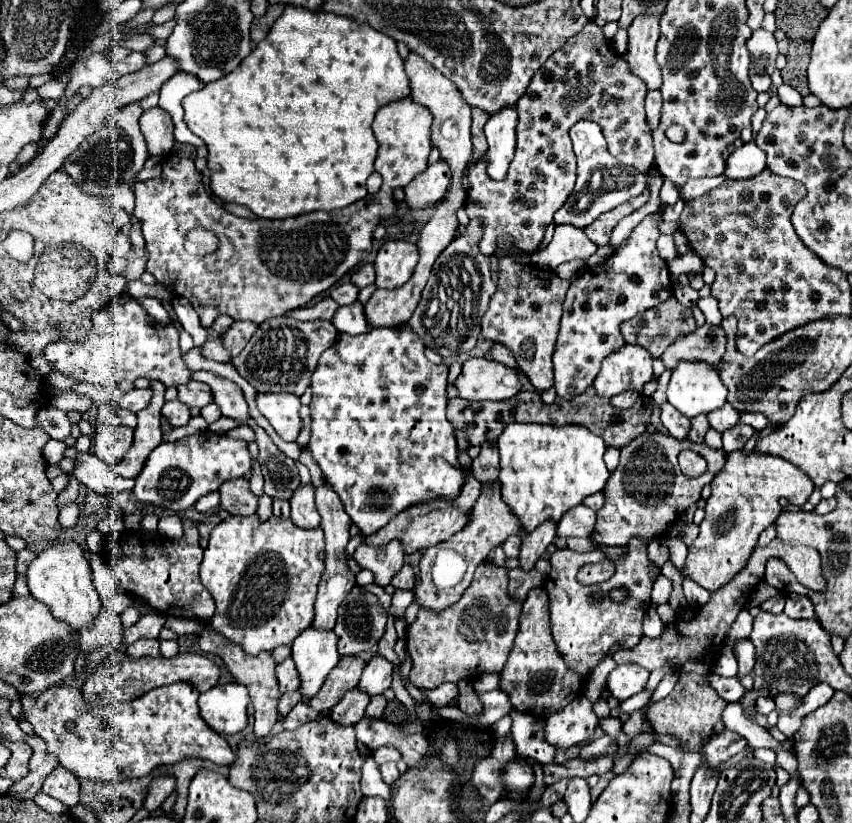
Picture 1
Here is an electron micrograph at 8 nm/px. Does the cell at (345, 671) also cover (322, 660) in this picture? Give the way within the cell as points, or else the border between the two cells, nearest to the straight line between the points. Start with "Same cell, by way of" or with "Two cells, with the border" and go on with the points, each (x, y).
Two cells, with the border (306, 701), (312, 699), (319, 692), (325, 679), (335, 668), (335, 665), (339, 664), (342, 656)

